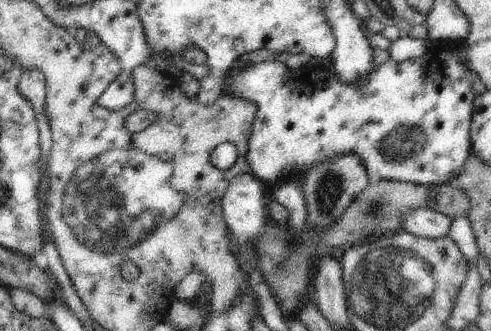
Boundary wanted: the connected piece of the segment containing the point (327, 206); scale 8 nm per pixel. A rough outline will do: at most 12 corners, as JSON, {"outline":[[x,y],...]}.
{"outline":[[358,155],[303,174],[308,229],[330,228],[373,180]]}

